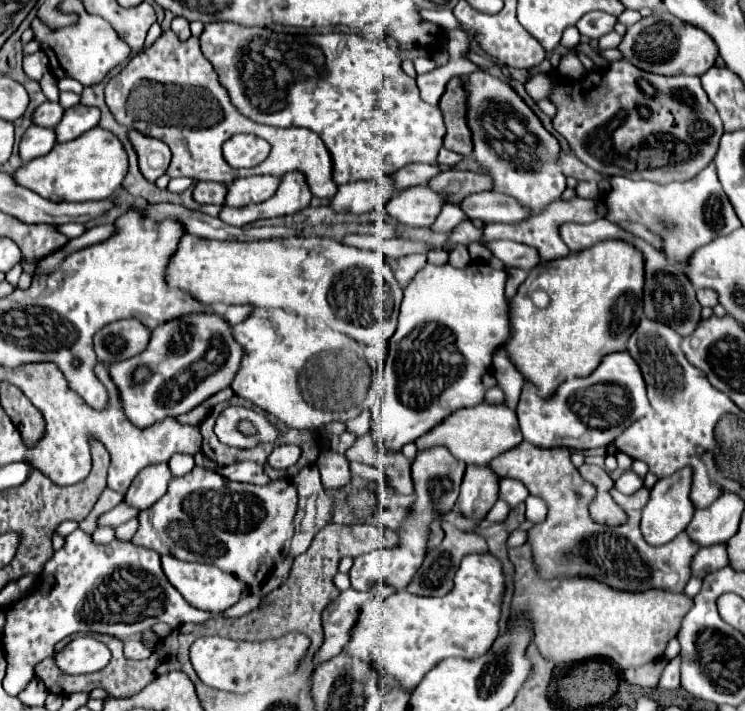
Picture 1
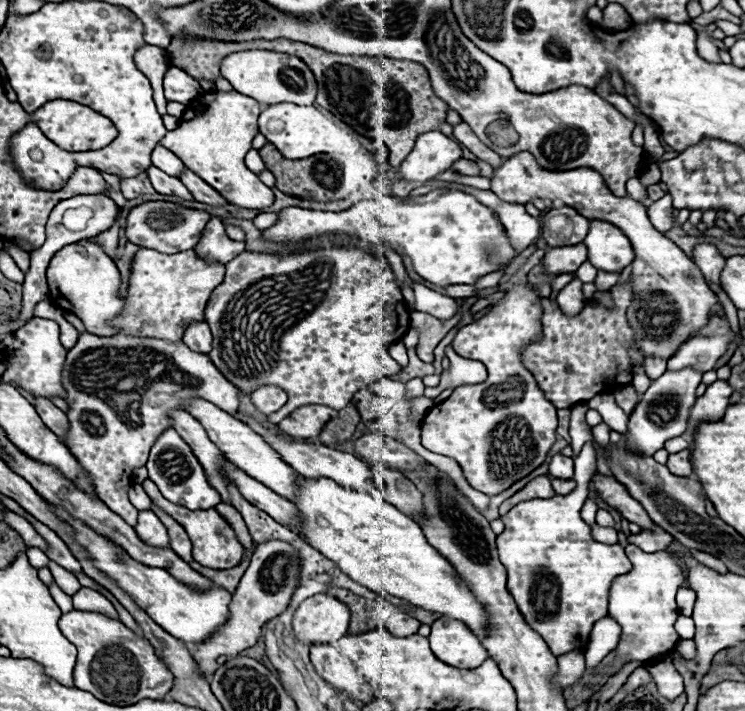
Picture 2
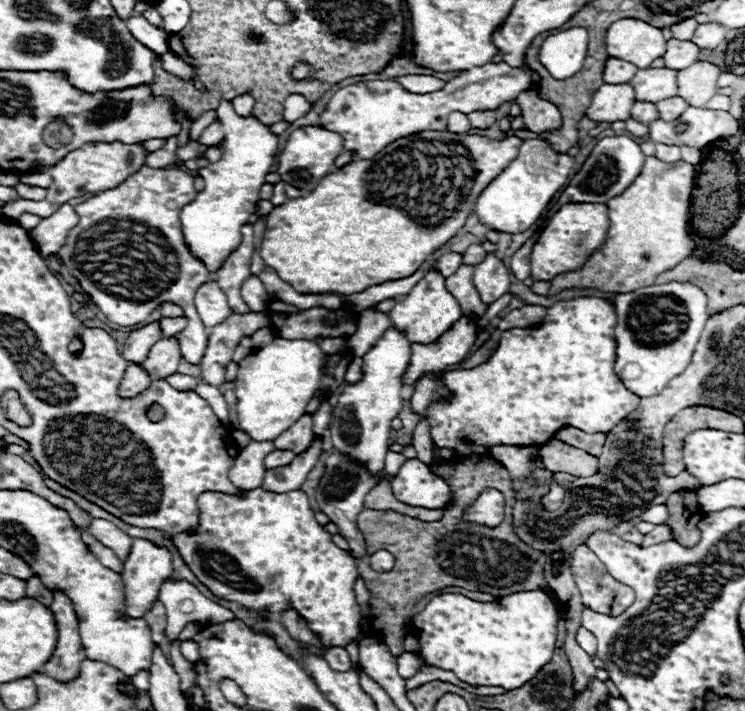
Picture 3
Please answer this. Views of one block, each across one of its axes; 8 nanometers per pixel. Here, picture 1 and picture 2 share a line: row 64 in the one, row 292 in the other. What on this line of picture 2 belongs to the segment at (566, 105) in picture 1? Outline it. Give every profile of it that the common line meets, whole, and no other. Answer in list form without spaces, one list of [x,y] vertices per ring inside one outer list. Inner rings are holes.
[[[628,280],[628,282],[624,282],[624,284],[616,284],[612,290],[610,290],[610,296],[612,296],[612,302],[614,302],[614,306],[612,308],[606,308],[604,304],[600,304],[600,302],[596,302],[596,304],[586,304],[576,316],[566,316],[562,310],[560,310],[560,306],[556,304],[556,302],[552,302],[550,298],[542,298],[540,300],[540,304],[542,304],[542,336],[540,336],[540,340],[536,340],[536,342],[530,342],[526,348],[522,348],[522,352],[520,352],[520,356],[522,356],[522,364],[530,370],[530,374],[536,378],[536,382],[538,382],[538,386],[540,386],[540,390],[544,392],[544,396],[556,406],[556,408],[568,408],[568,406],[574,406],[576,402],[586,402],[586,400],[590,400],[590,398],[594,398],[596,394],[604,394],[604,392],[612,392],[612,390],[616,390],[616,388],[620,388],[620,386],[626,386],[626,384],[630,384],[632,382],[632,378],[634,378],[634,372],[636,372],[636,362],[632,360],[632,356],[630,356],[630,350],[632,348],[636,348],[638,352],[640,352],[640,356],[642,356],[642,370],[646,372],[646,376],[650,378],[650,380],[656,380],[658,376],[662,376],[662,372],[666,372],[666,360],[664,358],[660,358],[660,356],[656,356],[656,354],[648,354],[648,352],[642,352],[642,348],[638,346],[638,342],[634,340],[634,334],[632,334],[632,328],[628,326],[628,320],[626,320],[626,310],[628,310],[628,306],[632,304],[632,300],[634,300],[634,284],[632,284],[632,280]]]

